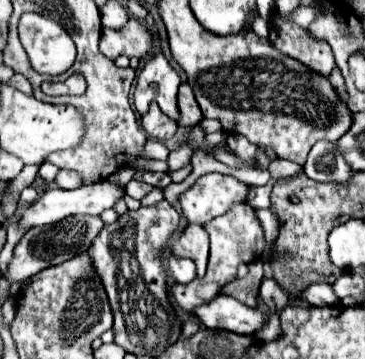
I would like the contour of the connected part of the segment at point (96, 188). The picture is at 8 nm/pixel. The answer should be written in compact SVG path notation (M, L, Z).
M105 180L105 182L97 182L93 186L81 186L81 188L75 188L75 190L63 190L63 188L49 188L45 190L37 202L33 202L29 208L25 208L23 216L17 220L19 228L23 232L35 228L35 226L45 226L45 224L53 224L53 222L59 222L67 216L73 216L73 214L101 214L103 210L107 208L113 208L115 202L125 196L125 188Z

